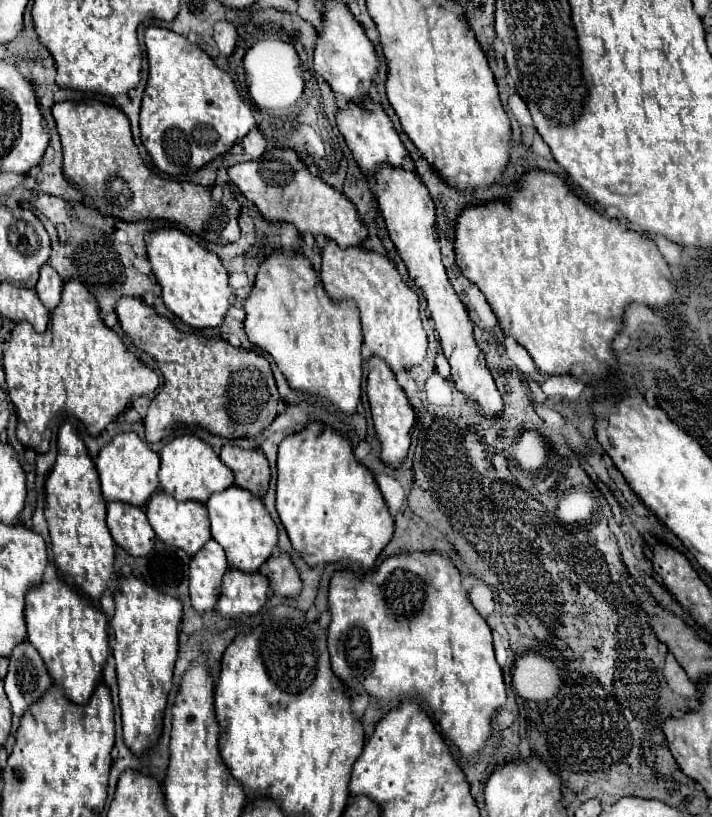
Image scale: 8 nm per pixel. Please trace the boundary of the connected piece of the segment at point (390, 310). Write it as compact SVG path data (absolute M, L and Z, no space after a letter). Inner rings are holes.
M326 240L322 248L320 278L332 300L354 300L364 330L364 358L378 356L388 362L394 372L420 364L426 356L426 332L420 320L420 298L402 280L396 266L382 254L362 246L340 248Z

